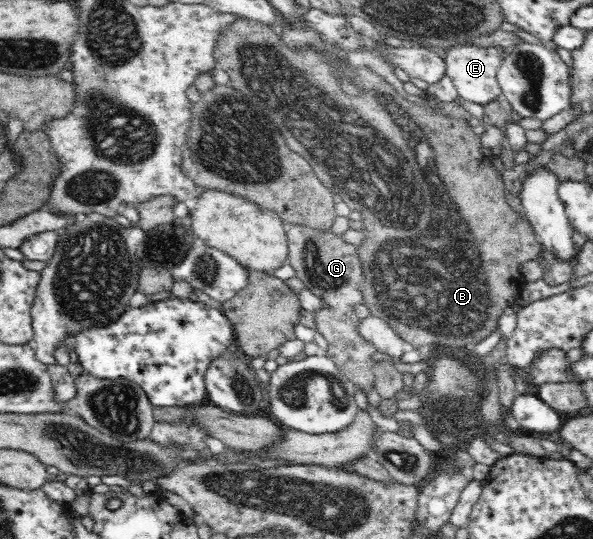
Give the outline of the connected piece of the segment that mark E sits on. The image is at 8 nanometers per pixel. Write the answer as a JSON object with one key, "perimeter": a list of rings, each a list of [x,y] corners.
{"perimeter":[[[456,44],[448,48],[446,62],[446,75],[451,78],[457,88],[458,96],[473,103],[484,103],[493,101],[502,94],[501,86],[497,79],[497,72],[503,61],[502,50],[493,47],[480,47],[479,45]]]}

